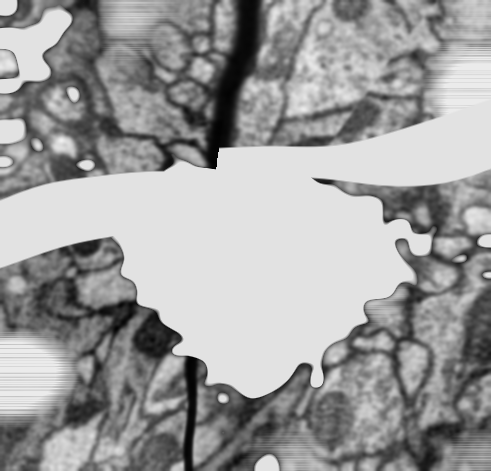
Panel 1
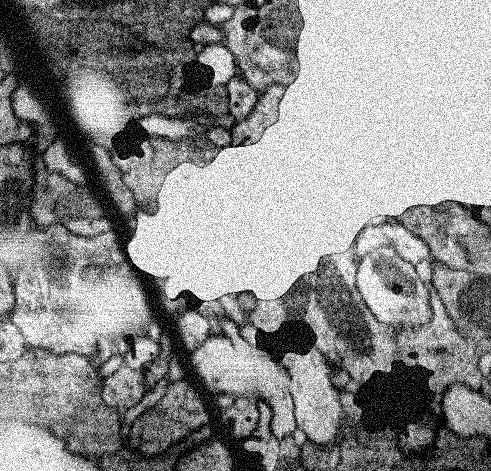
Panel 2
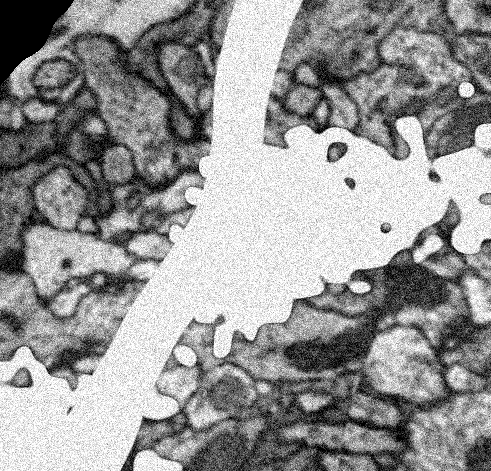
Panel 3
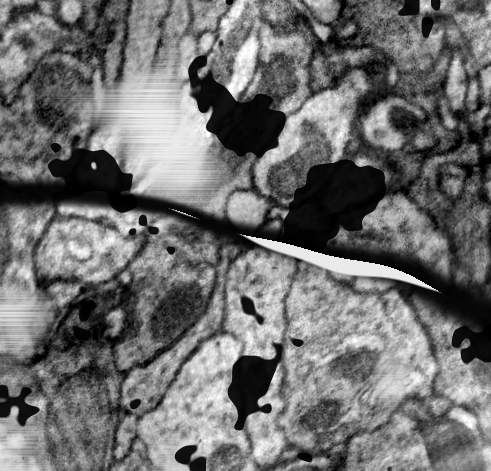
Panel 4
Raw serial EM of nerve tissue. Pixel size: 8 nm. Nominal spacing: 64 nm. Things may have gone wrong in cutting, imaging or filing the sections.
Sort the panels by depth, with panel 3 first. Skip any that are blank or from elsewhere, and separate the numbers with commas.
3, 2, 1, 4

